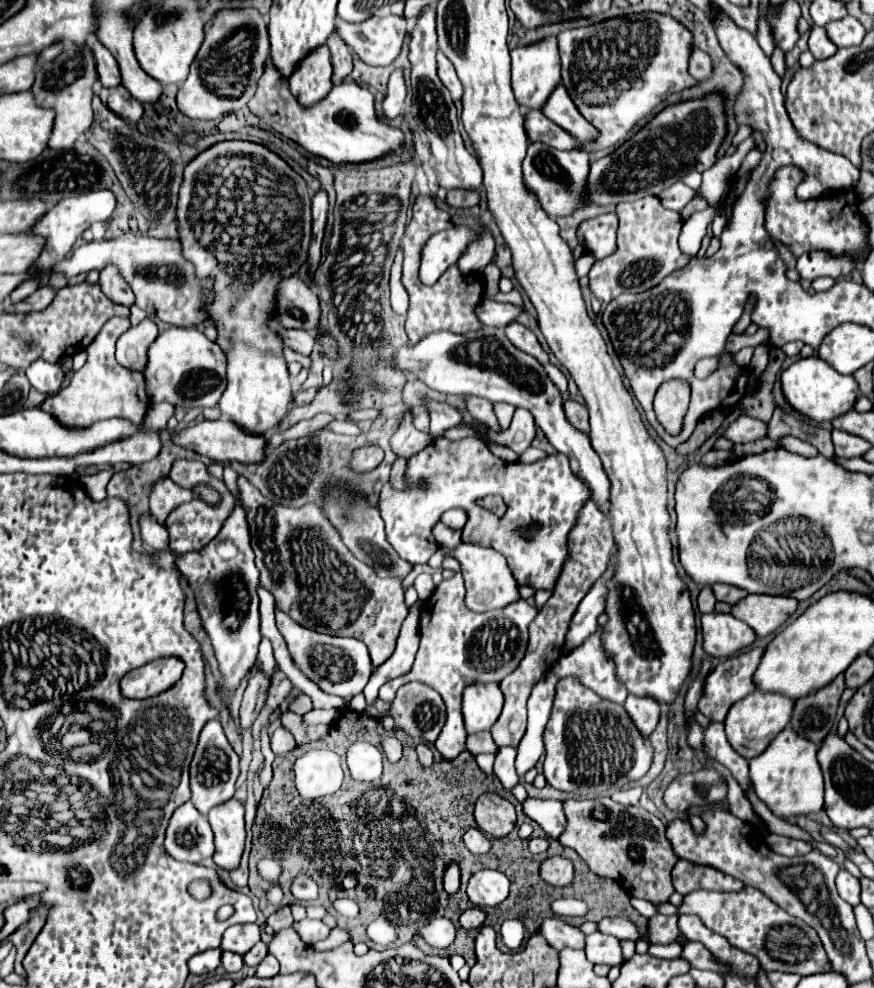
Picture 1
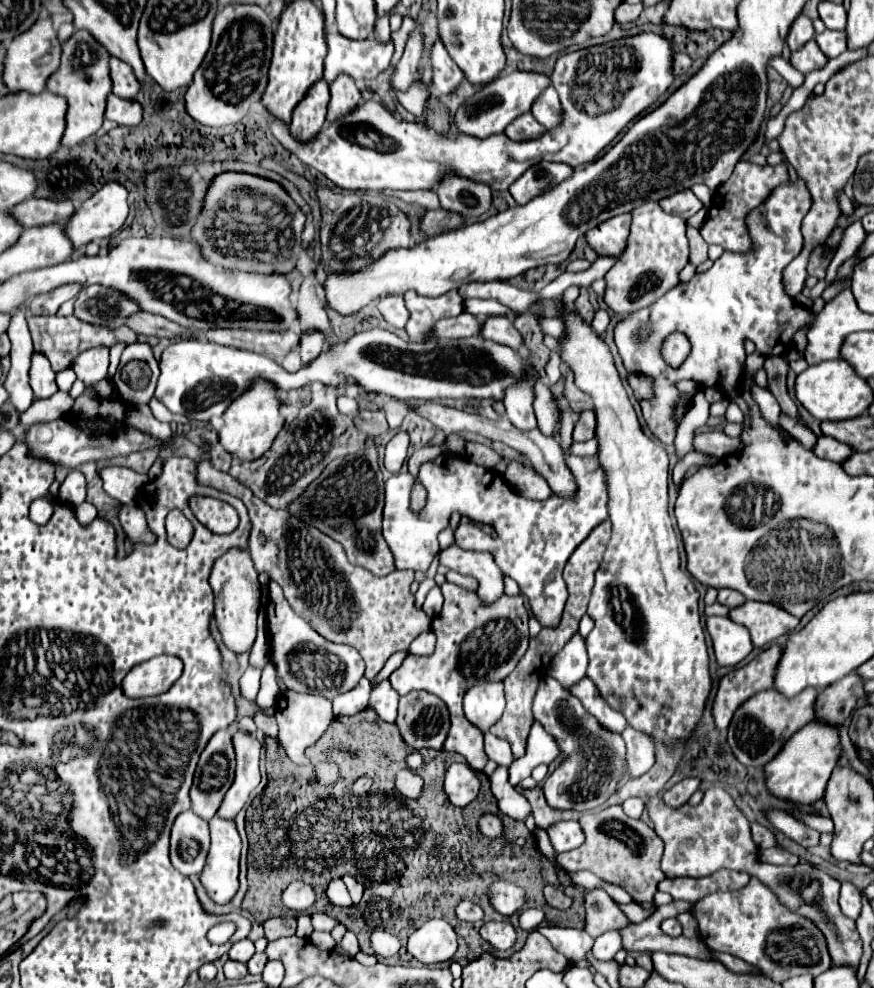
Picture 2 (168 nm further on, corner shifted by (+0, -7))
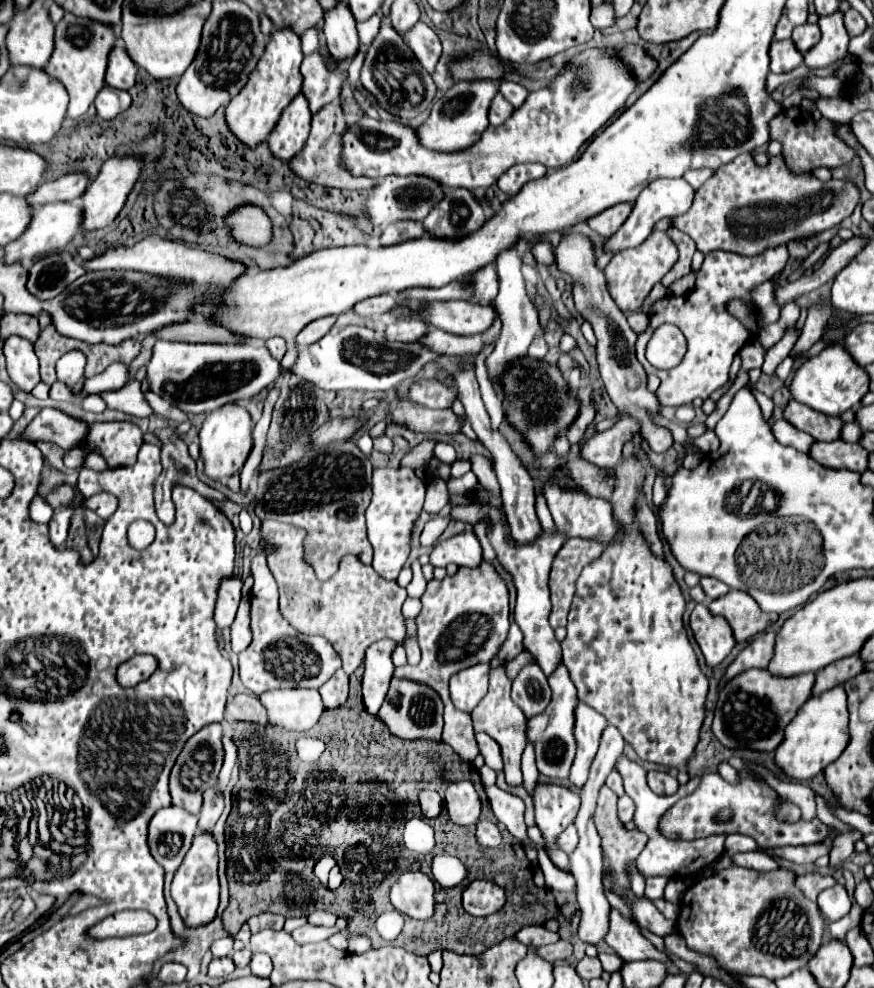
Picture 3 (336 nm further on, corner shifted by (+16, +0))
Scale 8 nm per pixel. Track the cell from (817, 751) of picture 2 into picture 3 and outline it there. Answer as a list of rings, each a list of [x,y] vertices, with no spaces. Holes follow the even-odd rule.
[[[836,686],[826,694],[812,696],[802,708],[800,714],[788,724],[786,738],[782,746],[776,748],[776,766],[782,768],[794,780],[808,780],[824,770],[830,762],[834,762],[844,748],[848,746],[848,708],[846,708],[846,692],[844,686]]]

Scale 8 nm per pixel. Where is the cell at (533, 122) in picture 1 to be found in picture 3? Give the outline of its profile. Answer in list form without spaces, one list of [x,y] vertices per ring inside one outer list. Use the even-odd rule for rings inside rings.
[[[496,94],[492,98],[492,104],[490,104],[490,112],[488,112],[488,118],[490,118],[490,124],[492,126],[500,126],[506,122],[506,118],[512,114],[512,104],[504,100],[504,96]]]

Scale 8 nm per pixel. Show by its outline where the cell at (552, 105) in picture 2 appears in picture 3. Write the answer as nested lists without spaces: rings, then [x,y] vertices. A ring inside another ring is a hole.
[[[510,80],[500,82],[498,92],[500,92],[500,94],[502,94],[514,108],[520,106],[520,104],[524,102],[524,98],[528,96],[528,92],[526,92],[526,88],[524,88],[522,84],[516,84],[516,82],[510,82]]]

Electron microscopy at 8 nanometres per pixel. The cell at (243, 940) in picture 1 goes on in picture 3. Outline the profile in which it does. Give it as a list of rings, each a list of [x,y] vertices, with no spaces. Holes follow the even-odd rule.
[[[232,936],[220,938],[220,940],[216,940],[216,942],[212,944],[210,952],[214,954],[214,958],[224,958],[224,956],[232,956],[232,954],[234,954],[234,948],[232,948],[232,944],[234,944],[234,938],[232,938]]]

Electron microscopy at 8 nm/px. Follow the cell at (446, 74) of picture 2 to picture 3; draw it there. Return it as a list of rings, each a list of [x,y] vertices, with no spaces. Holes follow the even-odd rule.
[[[416,22],[404,34],[404,38],[406,38],[408,46],[412,48],[412,52],[416,54],[418,62],[424,66],[424,70],[428,70],[432,74],[436,64],[438,64],[440,52],[442,52],[442,46],[440,46],[440,40],[438,40],[436,32],[428,24]]]

